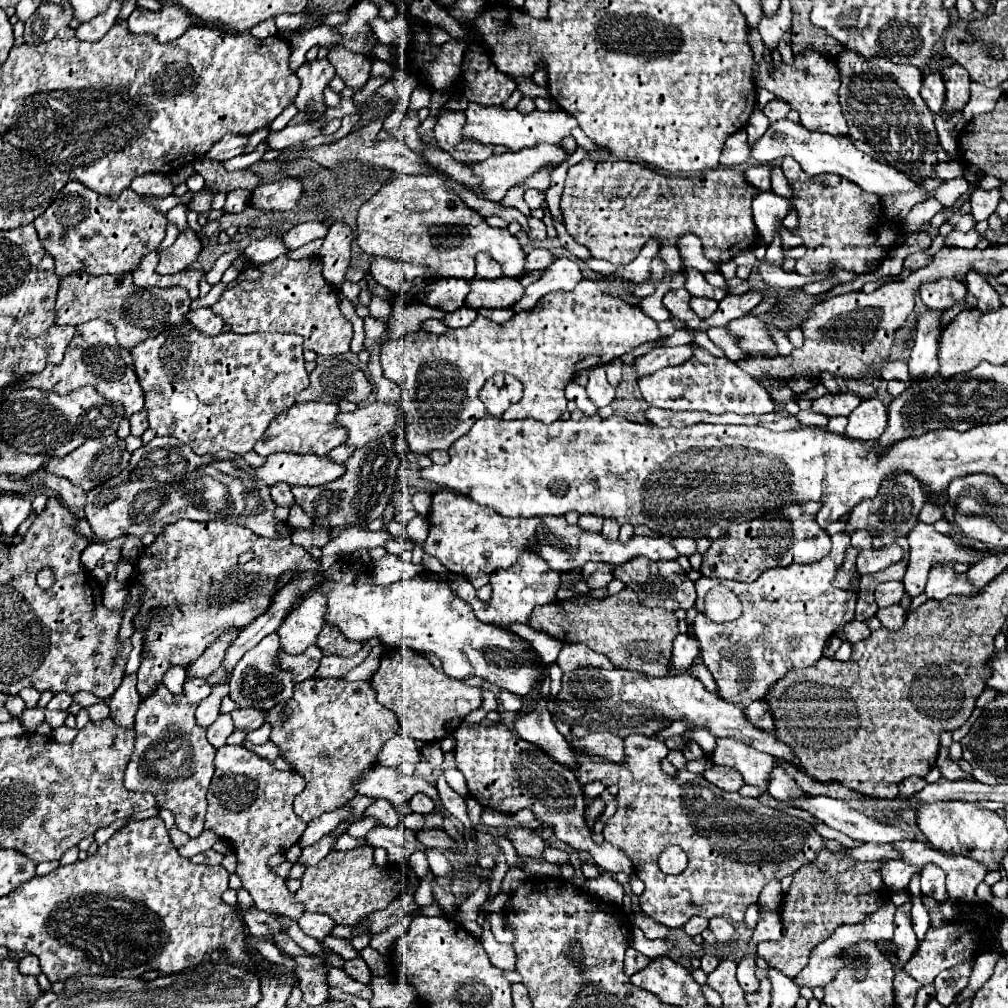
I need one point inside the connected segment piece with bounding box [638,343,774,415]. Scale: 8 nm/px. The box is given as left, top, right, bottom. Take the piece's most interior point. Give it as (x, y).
(704, 383)

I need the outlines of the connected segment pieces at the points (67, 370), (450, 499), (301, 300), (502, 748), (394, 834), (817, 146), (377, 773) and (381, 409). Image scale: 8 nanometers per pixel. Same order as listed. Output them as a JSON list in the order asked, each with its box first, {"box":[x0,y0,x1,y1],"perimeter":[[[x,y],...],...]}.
[{"box":[18,319,144,419],"perimeter":[[[92,319],[88,323],[82,323],[76,327],[76,335],[74,339],[70,341],[68,349],[66,349],[66,355],[62,359],[60,365],[48,365],[40,375],[28,375],[28,379],[18,379],[18,381],[24,381],[26,385],[24,387],[36,387],[36,389],[42,389],[42,391],[54,391],[58,395],[64,395],[64,393],[70,393],[70,391],[76,391],[84,385],[92,385],[102,397],[106,397],[108,401],[114,401],[114,403],[120,403],[124,407],[124,417],[130,419],[132,415],[140,413],[142,407],[144,407],[144,393],[140,391],[140,385],[138,385],[138,379],[136,379],[136,373],[134,373],[134,367],[132,367],[132,357],[130,357],[130,351],[124,351],[118,343],[116,343],[116,337],[114,337],[114,327],[110,323],[104,323],[102,319]]]},{"box":[424,489,680,579],"perimeter":[[[440,489],[432,497],[432,511],[430,511],[430,533],[424,543],[424,551],[432,557],[440,559],[440,563],[466,579],[478,575],[490,575],[498,569],[508,569],[516,555],[522,549],[536,551],[548,565],[556,571],[570,571],[574,567],[582,567],[588,561],[602,561],[602,563],[626,563],[634,557],[648,557],[652,561],[676,561],[680,553],[676,547],[666,541],[664,537],[638,537],[634,535],[628,543],[606,541],[600,533],[584,533],[578,525],[568,525],[564,517],[502,517],[488,507],[476,507],[464,495],[456,495],[454,491]]]},{"box":[212,257,352,355],"perimeter":[[[278,257],[258,267],[262,277],[226,289],[212,311],[230,325],[232,333],[296,333],[304,337],[304,349],[318,355],[346,353],[352,341],[352,323],[338,309],[338,293],[320,273],[320,259],[308,257],[292,261]]]},{"box":[456,721,634,873],"perimeter":[[[502,721],[488,725],[462,727],[456,731],[456,767],[462,771],[468,783],[470,795],[488,809],[514,815],[528,807],[536,821],[552,825],[558,841],[576,851],[588,851],[596,865],[608,873],[634,873],[630,859],[620,853],[618,847],[608,843],[596,845],[590,837],[590,829],[584,819],[584,791],[576,779],[576,773],[566,765],[554,761],[546,751],[520,739]]]},{"box":[364,823,426,863],"perimeter":[[[402,823],[398,827],[374,827],[364,835],[370,847],[384,847],[388,851],[390,863],[402,863],[414,851],[424,851],[426,847],[416,839],[416,835]]]},{"box":[752,119,920,197],"perimeter":[[[788,119],[776,121],[768,127],[768,131],[756,141],[756,145],[752,147],[752,157],[768,163],[768,161],[776,161],[782,157],[794,157],[800,167],[804,169],[806,175],[814,177],[820,173],[836,173],[842,175],[846,179],[850,179],[852,183],[860,185],[864,191],[874,193],[878,197],[888,197],[894,193],[904,193],[904,191],[914,191],[916,187],[920,187],[914,179],[910,179],[906,173],[898,171],[892,165],[884,165],[876,159],[872,159],[870,155],[858,151],[848,137],[834,137],[828,133],[818,133],[818,131],[808,131],[804,127],[800,127],[800,123],[792,123]]]},{"box":[356,765,440,811],"perimeter":[[[384,765],[372,767],[372,771],[368,771],[368,775],[364,775],[364,779],[360,779],[360,783],[356,785],[356,791],[366,797],[386,799],[396,807],[396,811],[400,811],[404,805],[408,805],[412,795],[416,795],[416,793],[432,795],[432,799],[436,799],[436,805],[440,805],[440,797],[438,797],[438,791],[434,785],[430,785],[428,781],[424,781],[416,775],[412,775],[412,777],[398,775],[396,769],[390,769]]]},{"box":[336,403,398,449],"perimeter":[[[370,403],[352,413],[336,415],[338,425],[348,431],[344,445],[358,449],[380,435],[394,435],[396,411],[398,409],[390,403]]]}]

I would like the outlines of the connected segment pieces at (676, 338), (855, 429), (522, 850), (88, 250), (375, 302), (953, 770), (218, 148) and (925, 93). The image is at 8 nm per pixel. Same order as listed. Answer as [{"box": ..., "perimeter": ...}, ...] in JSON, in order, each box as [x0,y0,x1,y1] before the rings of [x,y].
[{"box":[654,329,692,347],"perimeter":[[[678,329],[672,337],[666,337],[666,339],[658,339],[658,341],[654,341],[654,345],[662,345],[662,347],[688,345],[688,343],[692,343],[692,333],[688,333],[686,329]]]},{"box":[846,399,888,439],"perimeter":[[[864,399],[850,415],[848,415],[848,427],[846,435],[854,435],[856,439],[878,439],[884,433],[884,427],[888,425],[888,411],[878,399]]]},{"box":[508,826,546,857],"perimeter":[[[517,826],[511,828],[508,837],[515,847],[517,856],[542,857],[544,855],[544,849],[546,849],[544,839],[527,827]]]},{"box":[34,181,166,279],"perimeter":[[[68,181],[44,215],[34,219],[36,233],[42,247],[56,261],[56,275],[60,279],[72,273],[130,273],[138,259],[154,251],[164,239],[166,215],[146,205],[138,193],[124,189],[118,197],[96,195],[78,181]]]},{"box":[368,295,392,321],"perimeter":[[[372,295],[370,305],[368,305],[368,311],[370,311],[370,315],[374,315],[376,319],[388,321],[392,307],[390,307],[390,303],[384,303],[384,299],[380,299],[378,295]]]},{"box":[938,747,972,781],"perimeter":[[[940,747],[938,769],[940,769],[940,773],[942,773],[946,779],[952,779],[952,781],[956,781],[956,779],[972,779],[972,775],[966,775],[966,773],[958,767],[958,763],[950,763],[950,761],[948,761],[948,749],[944,749],[944,747]]]},{"box":[206,135,246,161],"perimeter":[[[224,135],[220,141],[216,141],[210,151],[206,153],[208,159],[214,161],[226,161],[232,159],[236,155],[242,155],[242,149],[246,145],[246,137],[238,137],[238,135]]]},{"box":[920,73,946,113],"perimeter":[[[930,73],[924,77],[924,85],[920,95],[924,97],[926,105],[930,107],[932,113],[938,113],[946,101],[946,89],[944,89],[944,81],[940,73]]]}]

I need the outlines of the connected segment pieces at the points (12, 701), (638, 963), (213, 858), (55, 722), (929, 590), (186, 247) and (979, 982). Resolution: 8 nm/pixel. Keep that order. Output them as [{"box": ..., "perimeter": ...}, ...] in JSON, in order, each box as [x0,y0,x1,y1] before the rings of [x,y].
[{"box":[5,695,26,719],"perimeter":[[[18,695],[11,696],[6,702],[5,708],[13,717],[18,719],[18,717],[20,717],[20,713],[24,713],[24,711],[26,711],[26,703],[24,703]]]},{"box":[626,947,650,975],"perimeter":[[[628,947],[628,951],[626,951],[626,973],[628,975],[634,975],[636,971],[644,969],[644,965],[648,965],[648,963],[650,963],[650,959],[646,955],[642,955],[636,949]]]},{"box":[192,849,224,865],"perimeter":[[[208,849],[208,851],[192,857],[194,863],[206,863],[206,865],[220,865],[222,859],[224,859],[224,855],[218,853],[218,851],[214,851],[214,849]]]},{"box":[46,709,68,729],"perimeter":[[[46,709],[46,723],[48,723],[52,729],[58,729],[58,727],[62,727],[66,715],[68,715],[66,711],[48,711],[48,709]]]},{"box":[924,565,980,599],"perimeter":[[[952,565],[932,567],[932,571],[928,573],[928,583],[926,583],[926,589],[924,589],[924,593],[926,593],[926,597],[928,597],[928,599],[946,599],[948,595],[974,595],[976,591],[980,591],[980,589],[972,587],[972,585],[968,583],[966,575],[956,573],[956,571],[952,569]]]},{"box":[156,229,202,275],"perimeter":[[[186,229],[184,233],[178,235],[178,239],[172,247],[158,253],[160,263],[158,263],[156,271],[162,275],[184,271],[198,257],[200,249],[202,249],[202,243],[200,243],[198,235],[192,229]]]},{"box":[954,949,998,1005],"perimeter":[[[988,949],[988,951],[982,951],[980,957],[976,957],[976,965],[972,969],[972,975],[968,979],[968,987],[962,989],[956,997],[954,997],[954,1003],[960,1005],[962,1001],[966,999],[972,999],[974,993],[992,977],[992,971],[994,971],[994,965],[998,961],[998,951],[996,949]]]}]

